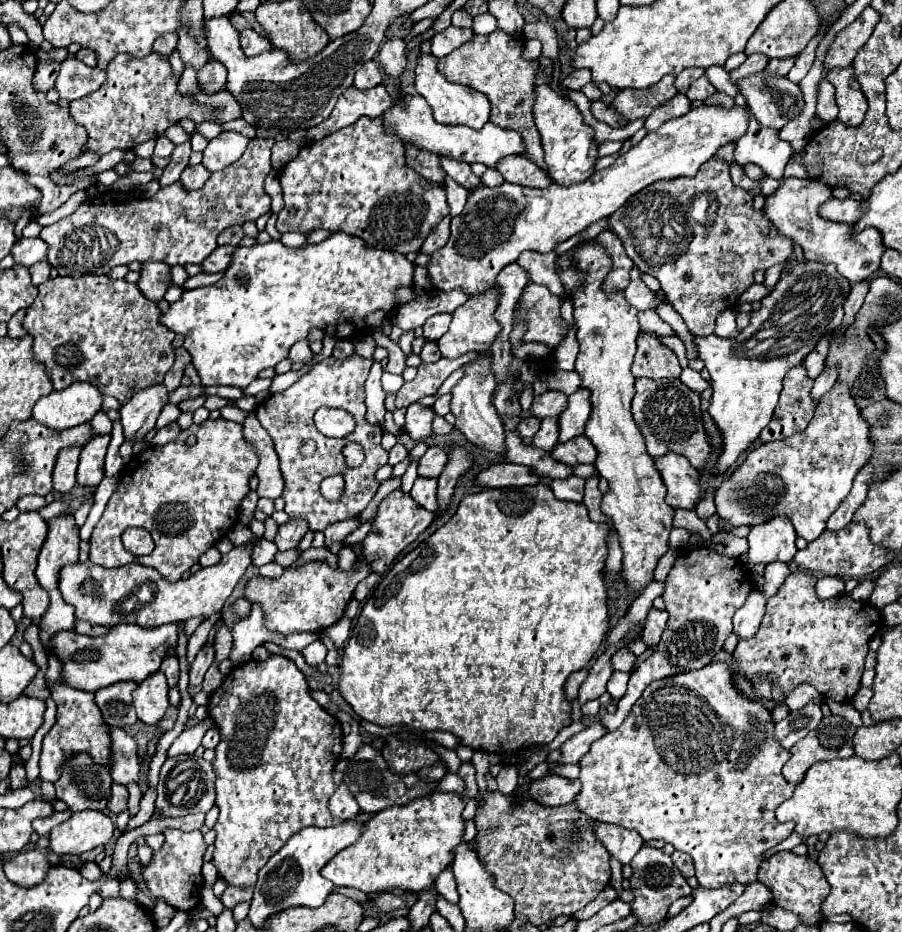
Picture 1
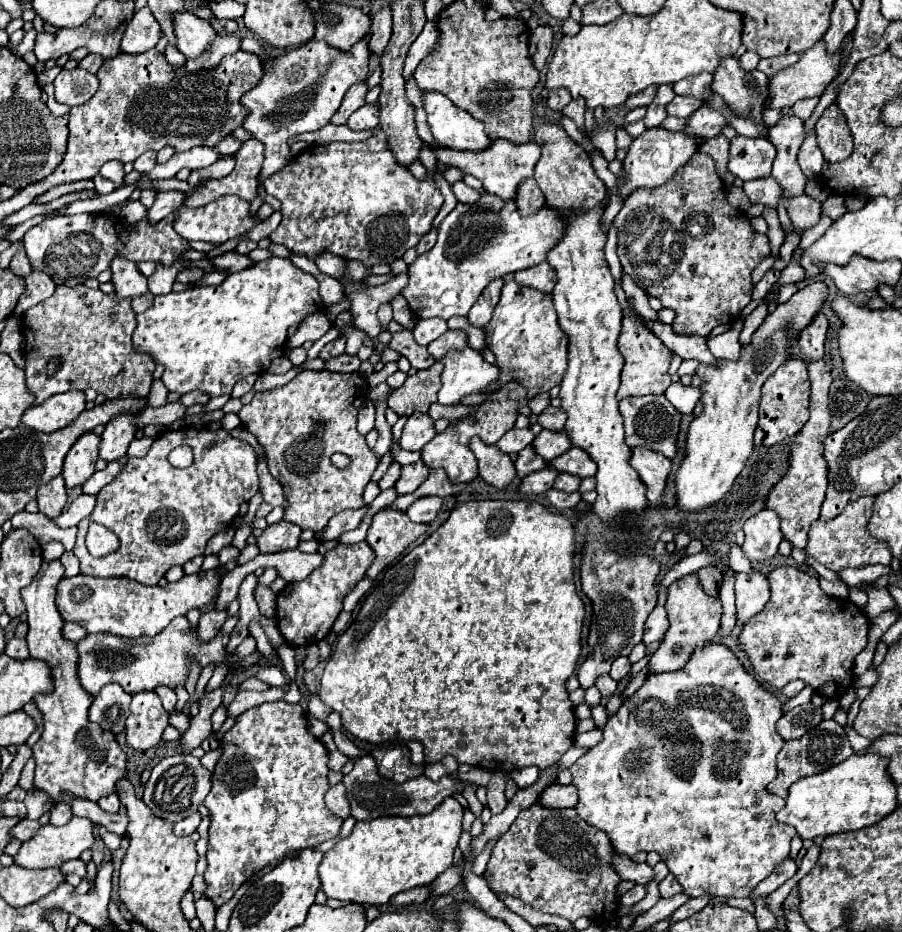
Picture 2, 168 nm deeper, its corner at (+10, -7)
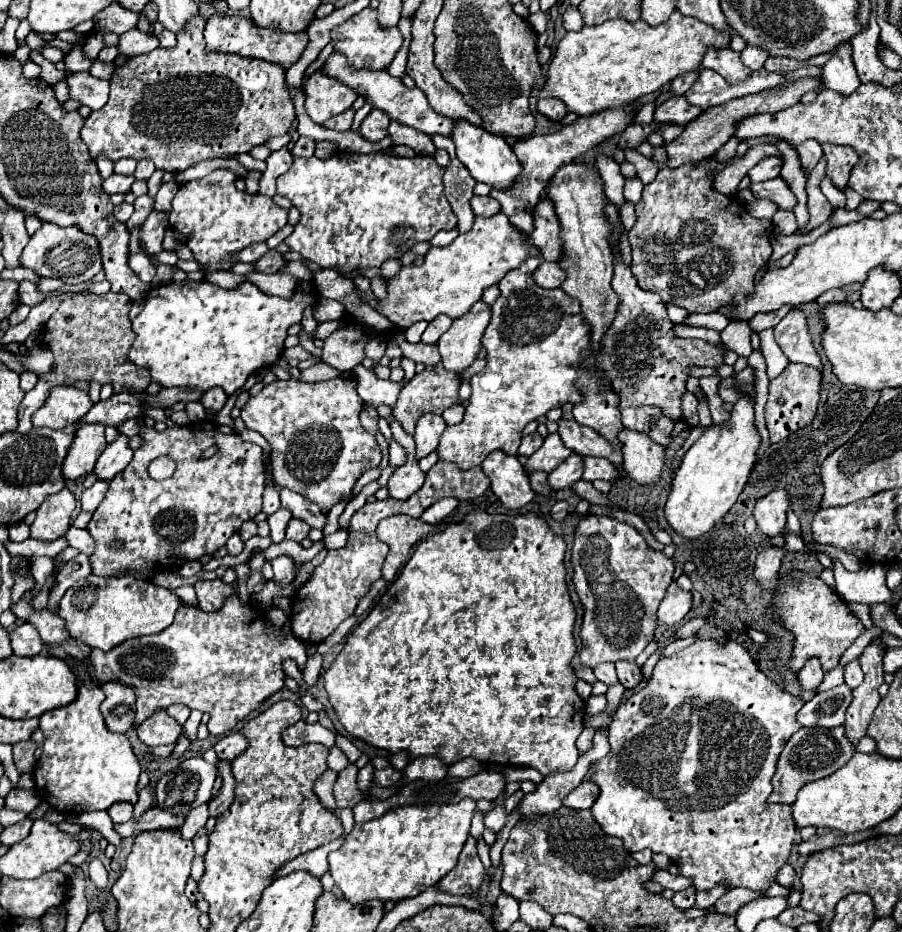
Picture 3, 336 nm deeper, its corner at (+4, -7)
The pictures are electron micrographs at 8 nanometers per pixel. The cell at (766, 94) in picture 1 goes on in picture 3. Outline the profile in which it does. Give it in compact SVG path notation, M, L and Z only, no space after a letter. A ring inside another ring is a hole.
M710 46L702 58L702 68L718 72L730 84L738 84L740 80L744 80L750 74L750 68L746 68L740 62L740 54L730 48L716 50L714 46Z

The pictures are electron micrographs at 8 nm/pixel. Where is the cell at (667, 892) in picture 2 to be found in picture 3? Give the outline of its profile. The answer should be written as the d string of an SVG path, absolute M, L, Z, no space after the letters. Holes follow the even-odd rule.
M688 888L688 890L682 890L682 892L676 892L672 902L676 908L680 910L688 910L694 906L694 896L696 896L696 890L694 888Z

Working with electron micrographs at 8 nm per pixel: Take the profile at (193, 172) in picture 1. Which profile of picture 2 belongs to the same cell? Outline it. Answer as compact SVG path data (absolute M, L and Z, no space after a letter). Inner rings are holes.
M168 190L168 192L158 192L154 206L148 210L148 220L150 222L158 222L164 216L168 216L170 212L174 212L182 202L184 202L186 194L180 190Z

